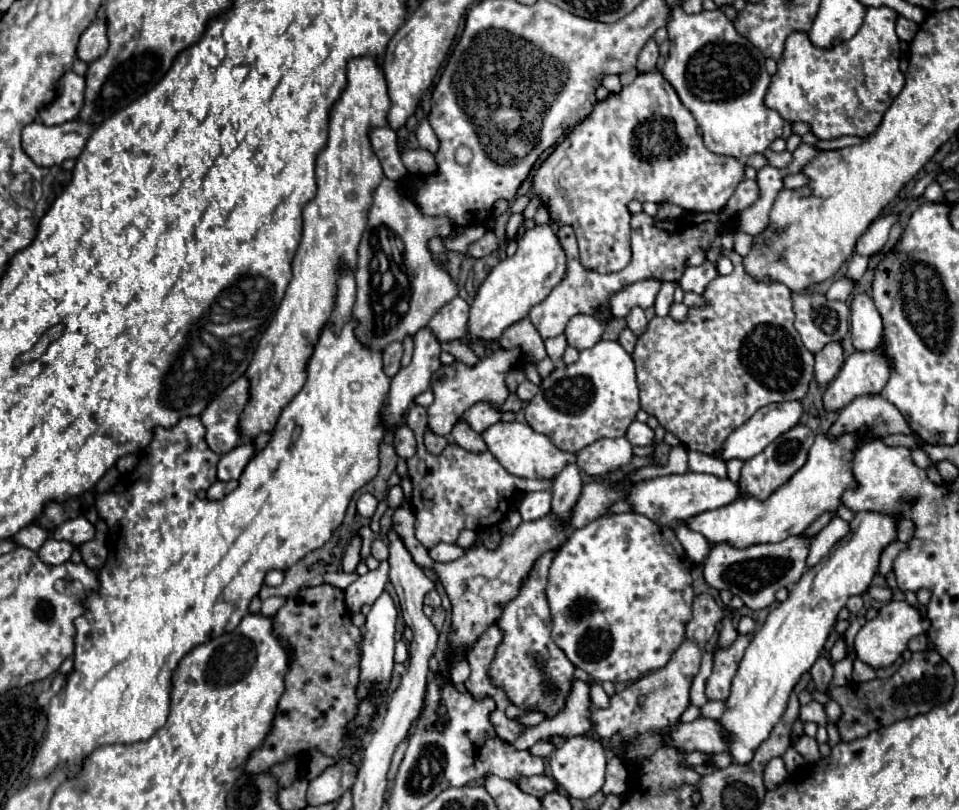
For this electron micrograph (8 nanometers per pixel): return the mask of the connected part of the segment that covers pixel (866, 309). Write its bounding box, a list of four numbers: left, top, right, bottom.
[850,293,882,351]

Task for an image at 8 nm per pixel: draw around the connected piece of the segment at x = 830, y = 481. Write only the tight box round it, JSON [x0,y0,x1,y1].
[686,435,856,549]

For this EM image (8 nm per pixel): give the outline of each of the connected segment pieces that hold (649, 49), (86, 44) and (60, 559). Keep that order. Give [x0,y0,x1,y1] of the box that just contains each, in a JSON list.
[[638,39,658,73],[78,17,108,63],[38,537,74,565]]

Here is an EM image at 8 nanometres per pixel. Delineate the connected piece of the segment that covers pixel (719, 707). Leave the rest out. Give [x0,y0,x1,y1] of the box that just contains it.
[700,701,724,721]

